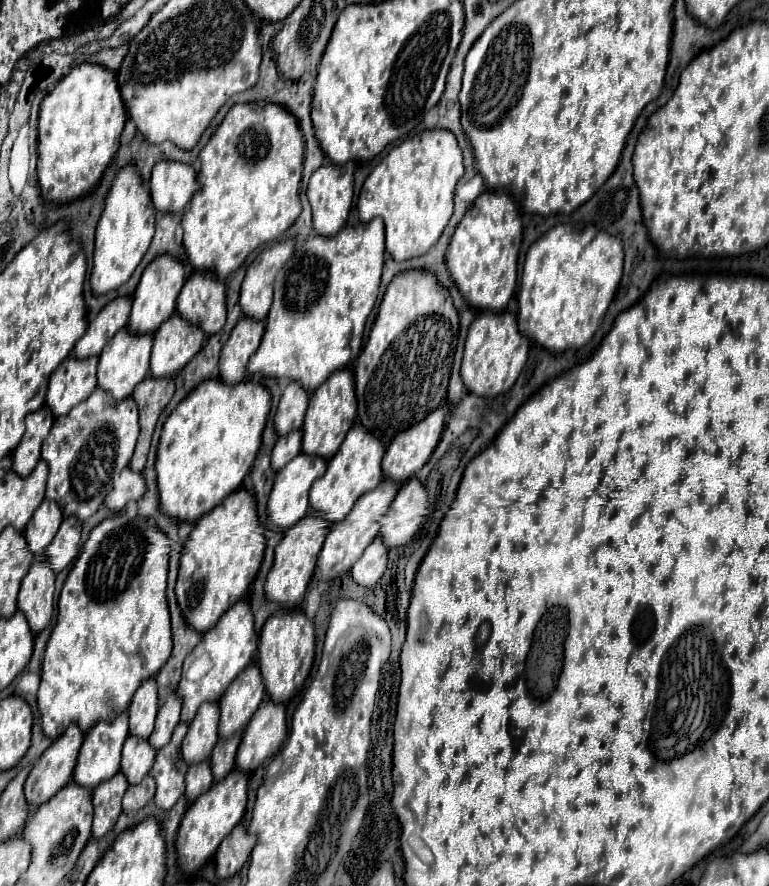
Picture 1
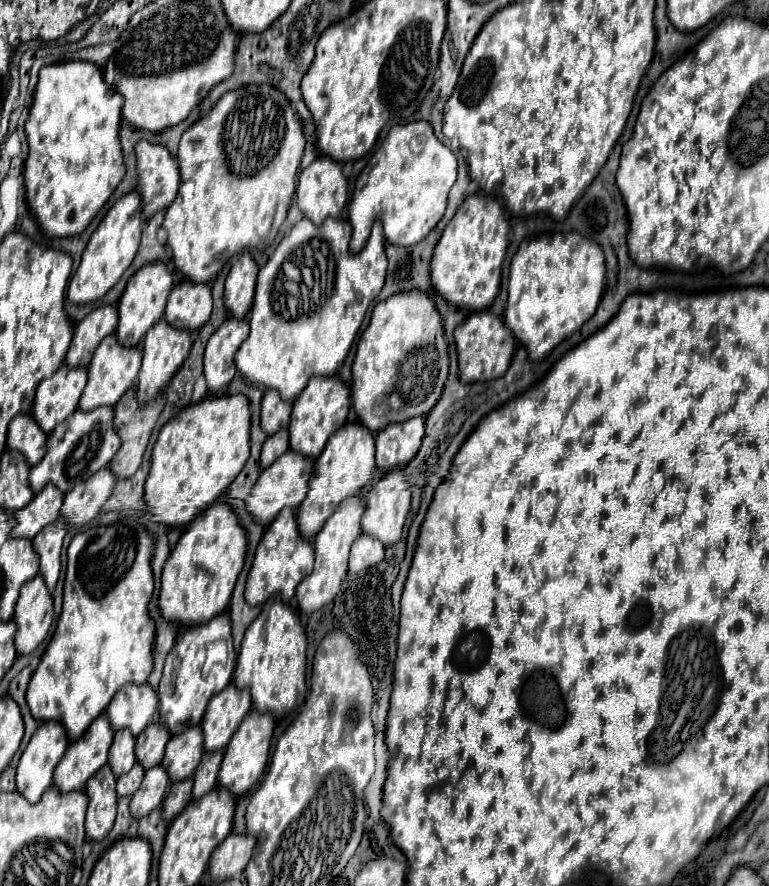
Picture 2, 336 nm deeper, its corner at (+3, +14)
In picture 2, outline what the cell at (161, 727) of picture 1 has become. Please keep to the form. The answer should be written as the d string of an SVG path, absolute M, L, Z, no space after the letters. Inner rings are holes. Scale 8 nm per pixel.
M159 723L147 725L147 729L143 729L143 733L137 737L137 743L135 743L137 761L145 769L161 763L163 753L165 753L165 745L169 739L171 739L171 733L165 725L159 725Z

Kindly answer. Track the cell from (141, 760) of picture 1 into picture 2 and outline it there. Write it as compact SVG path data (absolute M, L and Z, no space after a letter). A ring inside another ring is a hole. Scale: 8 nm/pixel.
M129 729L115 731L115 741L109 749L109 765L117 777L123 773L129 773L129 769L135 765L135 737Z

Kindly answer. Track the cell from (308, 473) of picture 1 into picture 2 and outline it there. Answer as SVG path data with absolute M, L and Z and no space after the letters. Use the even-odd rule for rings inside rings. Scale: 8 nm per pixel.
M291 449L283 453L283 457L279 457L271 467L261 471L255 487L251 489L251 495L245 499L247 509L253 515L253 519L261 525L269 525L283 507L293 507L293 509L299 507L303 497L307 495L307 489L309 489L307 483L309 483L311 473L313 473L313 459L303 457Z

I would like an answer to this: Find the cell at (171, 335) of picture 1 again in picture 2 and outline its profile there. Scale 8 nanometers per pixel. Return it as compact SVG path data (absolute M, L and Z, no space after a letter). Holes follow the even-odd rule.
M159 319L155 323L155 329L147 333L143 341L143 365L139 369L139 379L137 379L137 393L139 393L139 403L151 401L175 375L175 371L181 367L181 363L187 359L191 351L191 335L189 331L173 329L167 325L165 319Z

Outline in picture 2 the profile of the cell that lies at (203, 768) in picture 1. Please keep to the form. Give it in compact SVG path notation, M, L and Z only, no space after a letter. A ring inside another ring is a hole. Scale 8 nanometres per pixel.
M191 777L183 779L179 783L173 783L169 787L169 793L167 793L165 803L163 803L163 817L165 817L165 821L173 821L185 809L185 805L191 801L191 793L193 793Z

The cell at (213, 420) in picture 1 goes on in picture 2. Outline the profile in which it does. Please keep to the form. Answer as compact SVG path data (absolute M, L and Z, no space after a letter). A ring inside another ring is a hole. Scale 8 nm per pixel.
M209 395L187 409L181 409L161 431L153 447L151 471L145 483L145 503L153 521L167 527L183 527L203 513L239 475L249 457L249 429L251 429L251 405L245 395Z

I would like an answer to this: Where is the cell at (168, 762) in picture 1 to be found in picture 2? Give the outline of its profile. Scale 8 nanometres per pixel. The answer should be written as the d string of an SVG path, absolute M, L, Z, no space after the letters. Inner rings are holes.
M155 765L145 771L145 779L141 787L131 797L131 813L133 817L143 817L157 809L165 797L165 791L169 787L169 775L163 769L163 765Z

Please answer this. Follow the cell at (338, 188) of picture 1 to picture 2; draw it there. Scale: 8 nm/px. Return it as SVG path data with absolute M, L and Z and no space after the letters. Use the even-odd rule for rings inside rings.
M319 157L299 173L297 207L315 225L321 225L325 217L339 217L345 203L347 179L333 159Z

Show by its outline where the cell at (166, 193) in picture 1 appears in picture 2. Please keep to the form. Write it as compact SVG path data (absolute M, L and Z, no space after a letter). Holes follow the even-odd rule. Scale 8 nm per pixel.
M139 141L137 153L137 173L139 173L139 193L143 205L143 217L149 219L157 211L173 203L179 189L179 167L167 147L153 145L149 141Z

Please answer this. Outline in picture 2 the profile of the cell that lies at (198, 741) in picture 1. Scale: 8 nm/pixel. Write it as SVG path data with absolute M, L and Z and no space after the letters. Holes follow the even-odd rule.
M201 725L185 729L179 737L171 737L163 757L163 767L173 781L191 777L203 755L203 731Z

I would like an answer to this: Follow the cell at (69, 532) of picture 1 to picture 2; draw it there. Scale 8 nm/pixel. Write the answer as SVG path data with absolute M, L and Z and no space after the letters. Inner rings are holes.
M59 517L55 523L43 527L37 537L33 539L33 547L41 559L41 575L47 583L47 589L55 589L55 583L59 579L61 571L61 547L63 537L67 535L67 521Z

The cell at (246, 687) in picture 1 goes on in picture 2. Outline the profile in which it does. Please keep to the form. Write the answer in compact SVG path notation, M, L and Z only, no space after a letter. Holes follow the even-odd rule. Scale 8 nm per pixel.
M233 683L217 693L205 711L201 721L203 727L203 747L205 751L225 749L231 735L239 727L241 719L251 711L251 695L247 689L239 689Z

